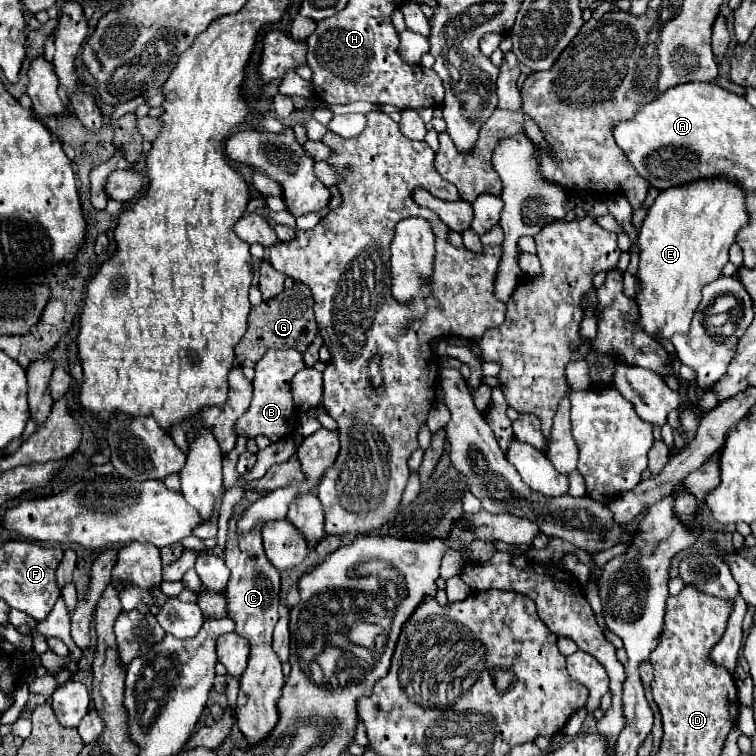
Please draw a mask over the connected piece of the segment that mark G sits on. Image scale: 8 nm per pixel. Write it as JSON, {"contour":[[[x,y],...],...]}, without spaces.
{"contour":[[[296,282],[290,290],[284,290],[274,300],[262,302],[260,306],[250,310],[248,330],[246,330],[244,338],[234,348],[236,362],[240,366],[254,368],[254,364],[268,350],[294,348],[300,354],[304,354],[306,348],[310,346],[310,342],[314,340],[314,336],[318,336],[318,326],[316,326],[316,320],[314,320],[314,298],[312,298],[312,292],[310,292],[310,288],[306,284]]]}

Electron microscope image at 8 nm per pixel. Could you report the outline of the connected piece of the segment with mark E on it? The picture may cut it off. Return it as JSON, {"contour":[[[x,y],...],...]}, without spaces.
{"contour":[[[722,174],[714,178],[700,178],[692,184],[670,188],[658,194],[638,234],[640,290],[636,302],[640,306],[640,326],[650,336],[670,338],[674,334],[686,334],[690,330],[692,316],[702,300],[702,288],[720,276],[722,268],[728,262],[728,250],[748,218],[750,214],[746,210],[746,190],[742,188],[742,184],[736,184]]]}

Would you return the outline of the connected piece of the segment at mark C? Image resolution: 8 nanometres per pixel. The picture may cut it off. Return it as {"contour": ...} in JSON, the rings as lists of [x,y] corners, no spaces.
{"contour":[[[246,490],[240,504],[234,508],[230,520],[228,520],[228,542],[226,542],[226,566],[230,568],[230,582],[226,588],[228,598],[228,616],[234,616],[236,620],[236,632],[250,642],[250,660],[246,672],[240,676],[240,694],[236,702],[236,718],[238,728],[242,730],[246,742],[250,748],[258,746],[262,740],[270,736],[274,726],[278,724],[278,712],[276,712],[276,700],[282,694],[284,686],[284,672],[282,664],[272,650],[272,630],[278,622],[278,604],[280,604],[280,572],[268,564],[262,538],[260,538],[260,524],[256,524],[250,532],[240,534],[236,528],[236,522],[242,518],[248,506],[252,506],[256,500],[266,496],[268,492],[260,490]]]}

